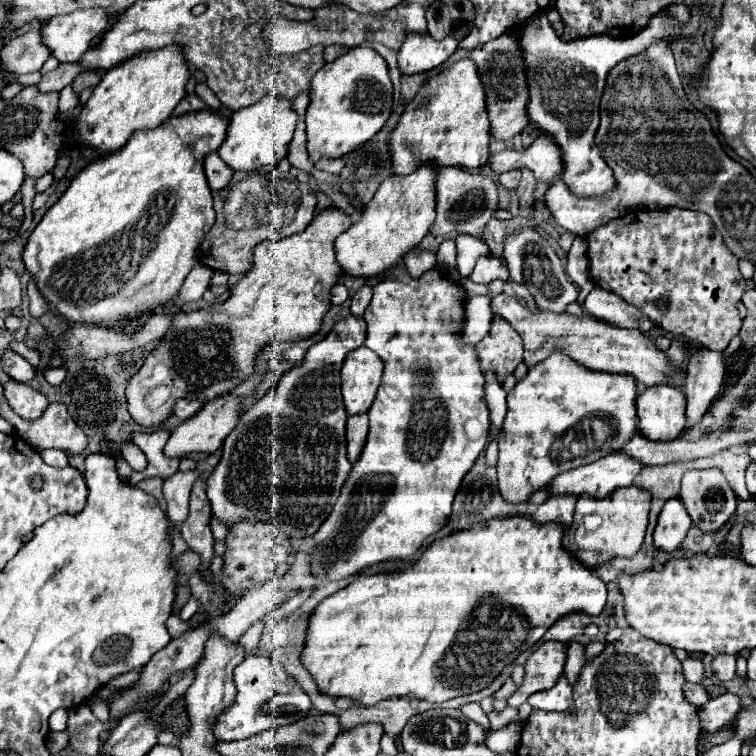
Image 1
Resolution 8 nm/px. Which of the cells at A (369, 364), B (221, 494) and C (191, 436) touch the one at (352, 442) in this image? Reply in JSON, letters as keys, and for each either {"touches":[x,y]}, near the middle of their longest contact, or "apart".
{"A":{"touches":[357,414]},"B":{"touches":[345,441]},"C":"apart"}

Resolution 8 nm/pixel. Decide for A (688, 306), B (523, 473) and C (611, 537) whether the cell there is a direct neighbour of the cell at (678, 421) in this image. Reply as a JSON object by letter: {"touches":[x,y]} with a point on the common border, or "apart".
{"A":"apart","B":{"touches":[636,408]},"C":"apart"}

